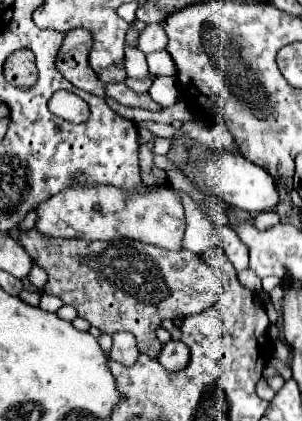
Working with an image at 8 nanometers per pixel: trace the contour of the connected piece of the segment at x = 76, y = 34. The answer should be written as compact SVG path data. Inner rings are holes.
M77 28L67 32L63 42L63 54L59 58L59 72L75 87L105 98L105 84L97 80L97 74L89 66L91 32Z

